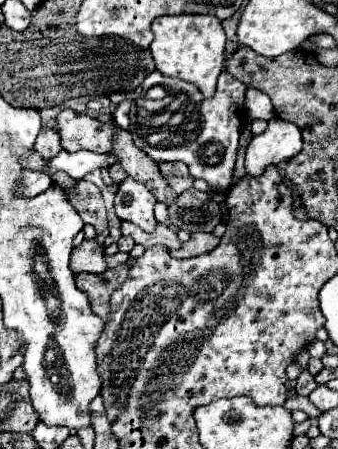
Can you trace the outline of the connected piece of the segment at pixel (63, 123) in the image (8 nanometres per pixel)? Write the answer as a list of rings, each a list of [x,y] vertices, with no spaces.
[[[64,109],[58,115],[58,131],[62,135],[62,147],[66,151],[92,151],[92,153],[112,153],[112,135],[116,131],[114,119],[100,123],[84,113]]]

